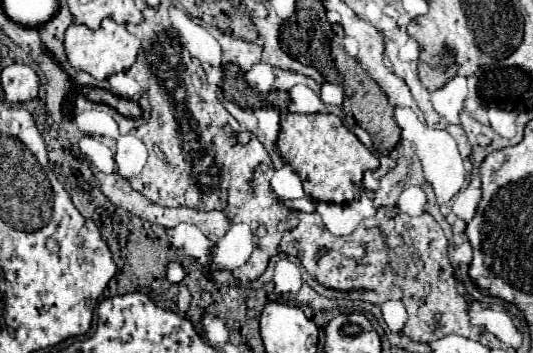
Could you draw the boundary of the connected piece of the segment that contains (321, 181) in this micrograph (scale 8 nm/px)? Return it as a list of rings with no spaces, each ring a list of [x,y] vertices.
[[[281,113],[281,133],[277,149],[283,161],[287,161],[303,181],[305,193],[323,203],[349,203],[363,195],[363,173],[379,167],[379,159],[371,153],[337,115],[299,115]]]

